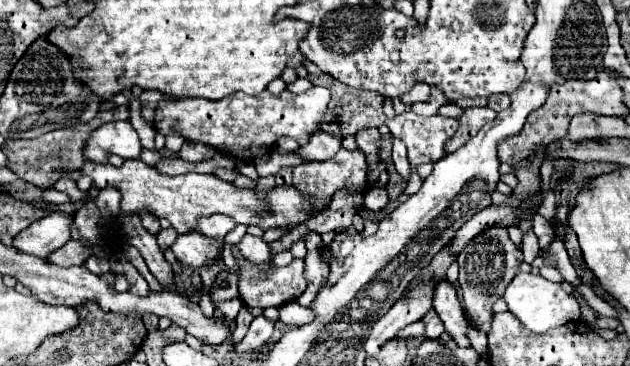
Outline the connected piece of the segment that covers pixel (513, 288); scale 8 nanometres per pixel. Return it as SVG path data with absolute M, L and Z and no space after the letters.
M518 273L508 285L504 301L508 303L508 309L534 333L544 333L552 327L580 319L578 301L570 293L566 293L560 283L552 283L538 273Z

